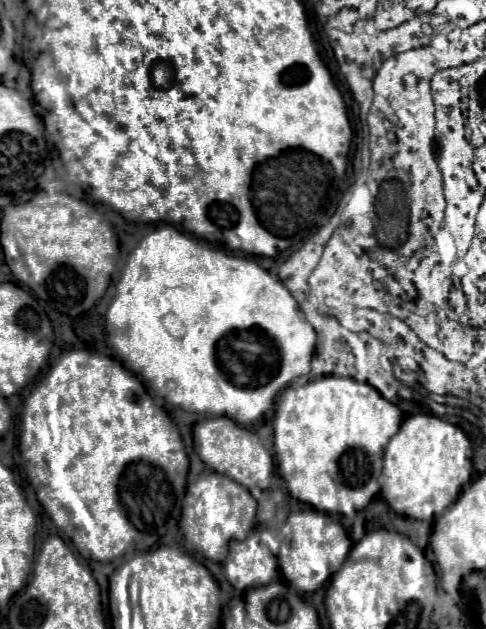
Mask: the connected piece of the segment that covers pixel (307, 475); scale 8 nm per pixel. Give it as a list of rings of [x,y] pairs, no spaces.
[[[320,377],[320,379],[314,379],[314,381],[308,381],[306,385],[302,387],[286,387],[280,395],[280,401],[278,401],[278,407],[276,407],[276,417],[274,417],[274,451],[276,451],[276,461],[278,461],[278,473],[280,477],[286,481],[286,487],[290,491],[290,495],[298,501],[304,501],[304,503],[310,503],[312,507],[320,509],[320,511],[326,511],[326,513],[338,513],[338,515],[344,515],[344,517],[354,517],[358,515],[364,507],[370,505],[370,501],[374,499],[374,495],[380,491],[380,473],[382,473],[382,455],[384,455],[384,447],[386,443],[390,441],[390,437],[398,431],[402,423],[402,411],[392,405],[390,401],[386,401],[374,387],[370,387],[368,383],[360,383],[356,379],[350,379],[350,377]]]

